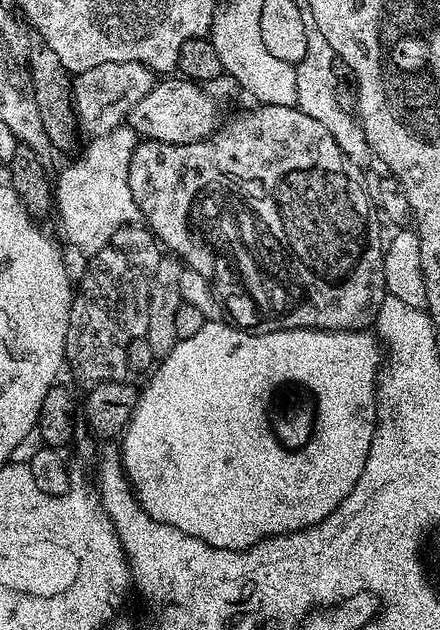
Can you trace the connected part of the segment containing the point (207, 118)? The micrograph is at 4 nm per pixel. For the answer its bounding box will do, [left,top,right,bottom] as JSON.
[126,77,222,145]

